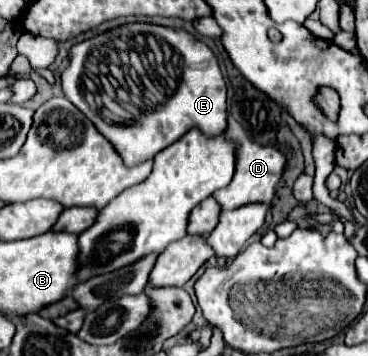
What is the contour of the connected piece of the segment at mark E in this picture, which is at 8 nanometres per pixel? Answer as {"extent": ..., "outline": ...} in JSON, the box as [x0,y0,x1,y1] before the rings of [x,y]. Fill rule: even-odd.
{"extent":[62,24,226,166],"outline":[[[130,24],[132,36],[134,34],[152,34],[158,40],[166,42],[182,60],[182,76],[178,82],[178,88],[174,90],[174,94],[166,100],[166,104],[158,106],[154,112],[148,112],[144,116],[140,116],[138,120],[134,120],[132,124],[106,124],[104,118],[92,108],[88,106],[88,102],[84,100],[84,92],[82,92],[82,74],[84,74],[84,62],[88,58],[88,54],[92,52],[94,46],[104,44],[106,40],[110,40],[112,36],[120,36],[128,32],[128,26],[118,28],[114,32],[106,32],[100,34],[92,40],[80,42],[70,50],[70,66],[62,72],[62,90],[64,96],[82,112],[86,114],[86,118],[96,126],[98,132],[102,132],[102,136],[114,146],[114,150],[118,150],[124,166],[136,166],[142,164],[150,158],[156,156],[156,152],[164,150],[166,146],[174,144],[176,140],[180,140],[188,130],[192,130],[194,126],[198,126],[198,130],[202,130],[202,134],[216,138],[226,130],[226,84],[224,78],[218,70],[218,62],[212,54],[212,50],[192,38],[188,32],[184,30],[174,30],[174,28],[164,28],[164,26],[154,26],[154,24]]]}

